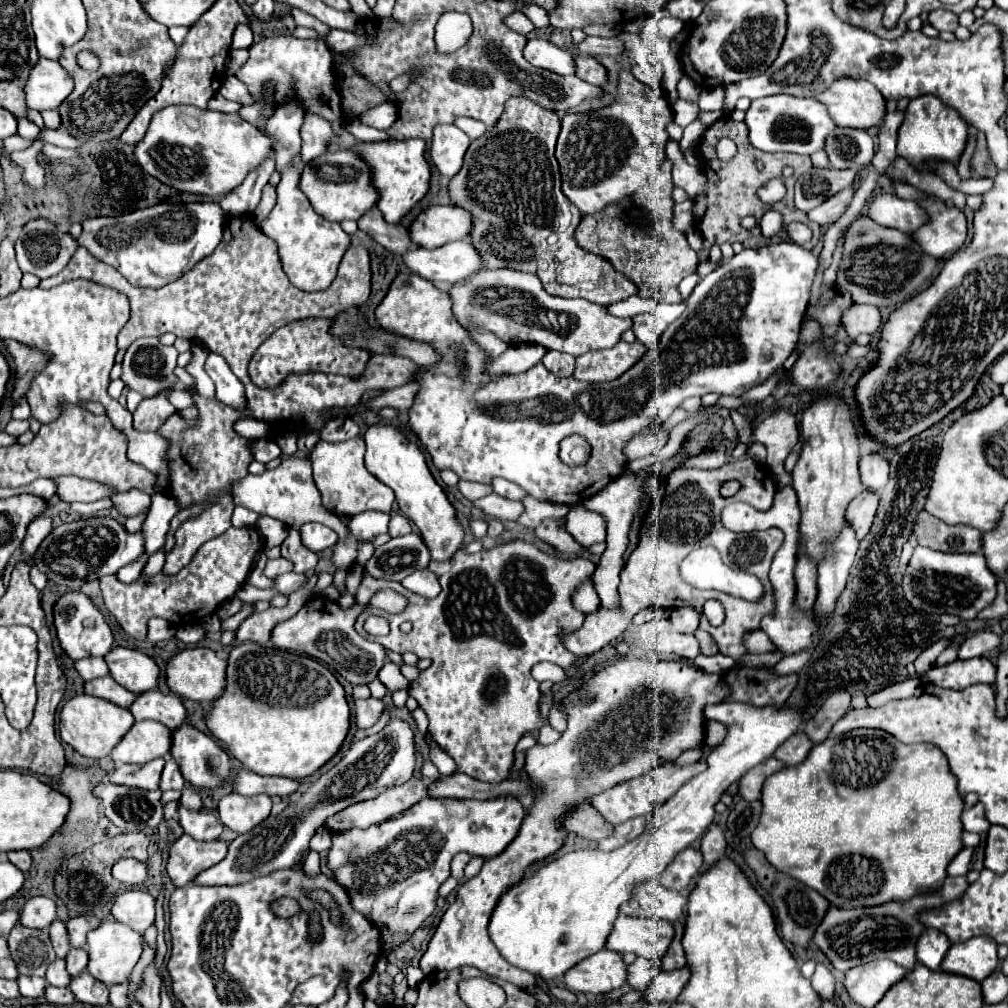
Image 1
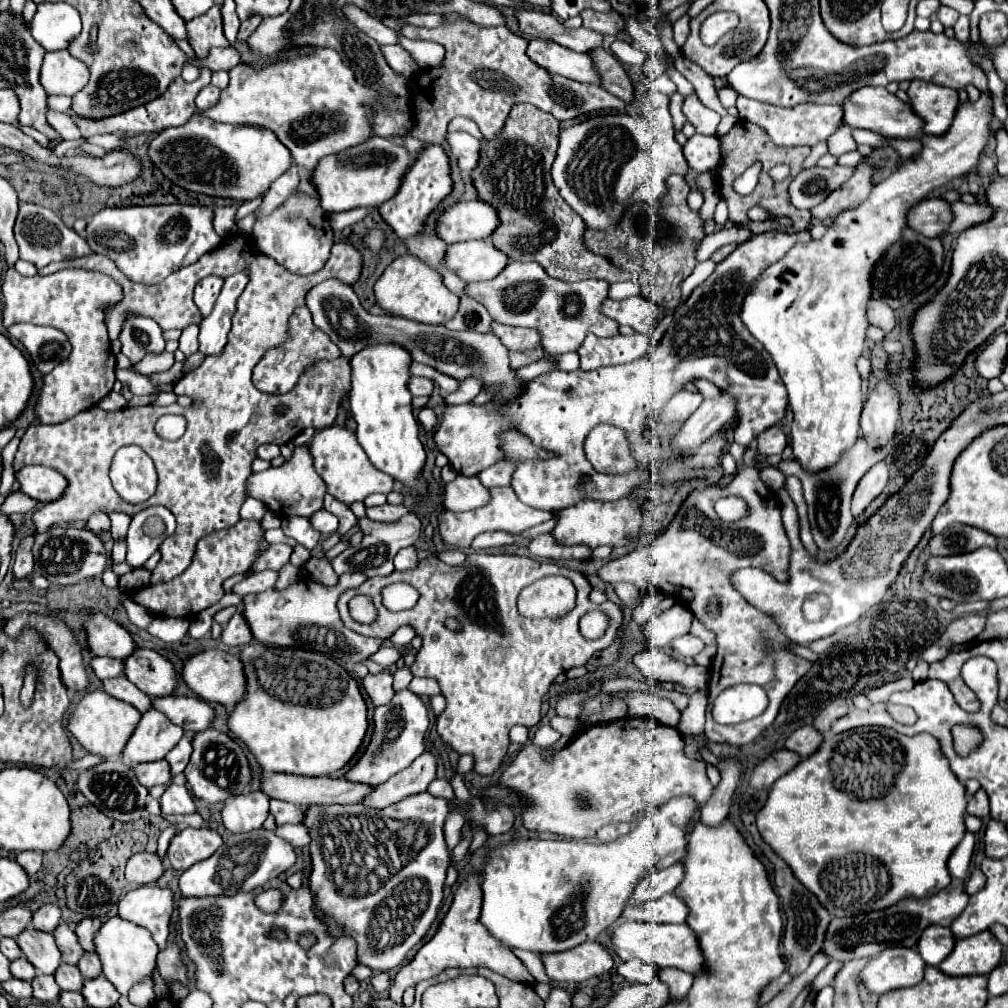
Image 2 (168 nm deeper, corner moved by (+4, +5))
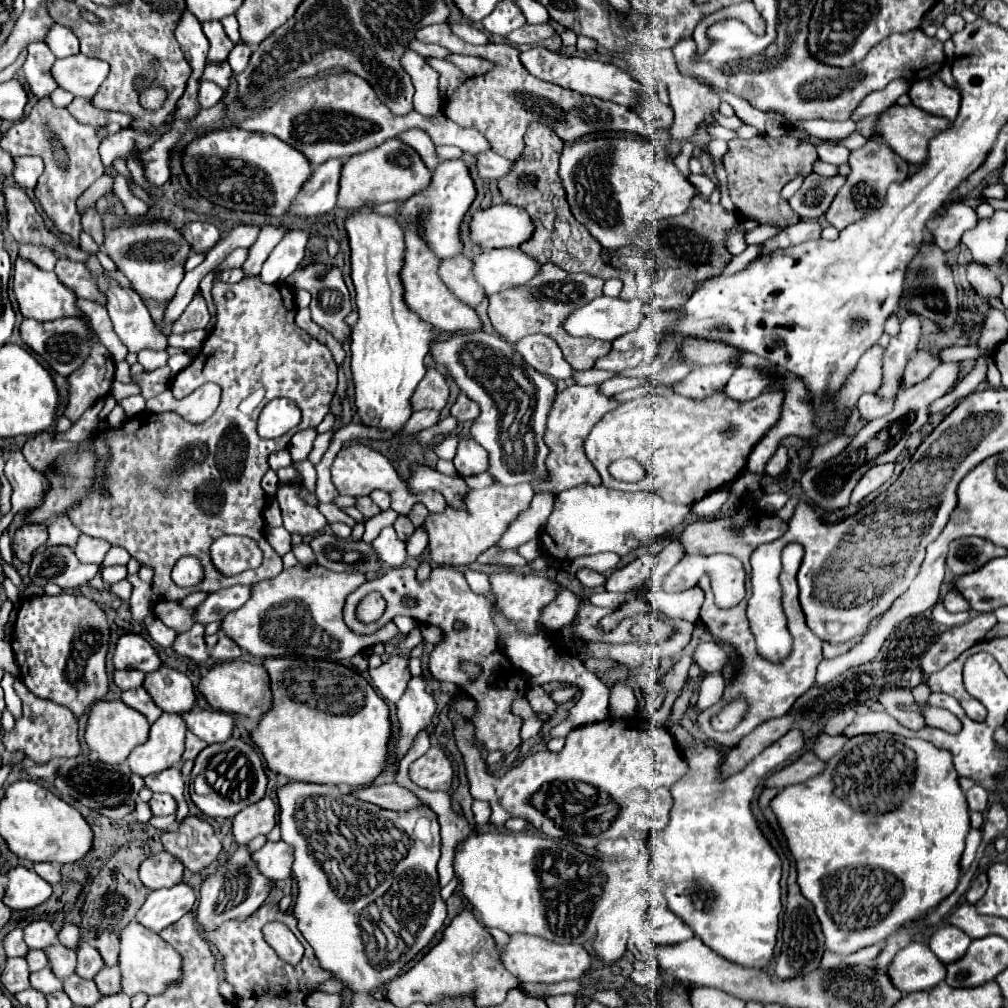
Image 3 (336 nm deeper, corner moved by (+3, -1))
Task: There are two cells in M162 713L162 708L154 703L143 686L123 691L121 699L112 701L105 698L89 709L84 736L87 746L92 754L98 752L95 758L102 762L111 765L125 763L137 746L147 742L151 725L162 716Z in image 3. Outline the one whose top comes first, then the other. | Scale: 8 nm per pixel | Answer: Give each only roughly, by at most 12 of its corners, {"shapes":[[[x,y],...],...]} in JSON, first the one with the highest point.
{"shapes":[[[143,686],[123,691],[124,704],[144,715],[151,725],[162,716]],[[121,699],[89,709],[84,738],[96,759],[125,763],[147,742],[148,719]]]}

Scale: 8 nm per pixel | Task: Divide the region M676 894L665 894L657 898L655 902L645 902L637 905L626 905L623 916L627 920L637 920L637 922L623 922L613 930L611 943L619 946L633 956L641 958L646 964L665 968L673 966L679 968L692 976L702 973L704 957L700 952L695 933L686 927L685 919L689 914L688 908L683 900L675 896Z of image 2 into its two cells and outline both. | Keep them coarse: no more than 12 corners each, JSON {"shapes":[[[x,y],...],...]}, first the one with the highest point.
{"shapes":[[[676,894],[626,905],[627,920],[684,924],[688,908]],[[623,922],[611,943],[692,976],[704,957],[684,924]]]}

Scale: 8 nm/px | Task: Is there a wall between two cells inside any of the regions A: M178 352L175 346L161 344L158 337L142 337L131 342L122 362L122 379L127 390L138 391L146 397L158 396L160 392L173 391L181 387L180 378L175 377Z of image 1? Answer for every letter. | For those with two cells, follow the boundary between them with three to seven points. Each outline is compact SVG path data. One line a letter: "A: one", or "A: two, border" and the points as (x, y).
A: one

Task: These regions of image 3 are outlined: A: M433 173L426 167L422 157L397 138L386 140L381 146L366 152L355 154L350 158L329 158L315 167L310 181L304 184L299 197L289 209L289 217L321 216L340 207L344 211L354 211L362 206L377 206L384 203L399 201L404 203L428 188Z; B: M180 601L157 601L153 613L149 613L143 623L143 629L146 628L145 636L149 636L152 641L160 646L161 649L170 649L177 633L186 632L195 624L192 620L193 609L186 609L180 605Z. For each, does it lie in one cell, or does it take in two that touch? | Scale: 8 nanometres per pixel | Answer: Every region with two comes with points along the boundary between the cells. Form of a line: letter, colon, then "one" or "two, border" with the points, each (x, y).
A: two, border (345, 159), (340, 172), (336, 199), (337, 206)
B: two, border (153, 612), (165, 624), (176, 633)

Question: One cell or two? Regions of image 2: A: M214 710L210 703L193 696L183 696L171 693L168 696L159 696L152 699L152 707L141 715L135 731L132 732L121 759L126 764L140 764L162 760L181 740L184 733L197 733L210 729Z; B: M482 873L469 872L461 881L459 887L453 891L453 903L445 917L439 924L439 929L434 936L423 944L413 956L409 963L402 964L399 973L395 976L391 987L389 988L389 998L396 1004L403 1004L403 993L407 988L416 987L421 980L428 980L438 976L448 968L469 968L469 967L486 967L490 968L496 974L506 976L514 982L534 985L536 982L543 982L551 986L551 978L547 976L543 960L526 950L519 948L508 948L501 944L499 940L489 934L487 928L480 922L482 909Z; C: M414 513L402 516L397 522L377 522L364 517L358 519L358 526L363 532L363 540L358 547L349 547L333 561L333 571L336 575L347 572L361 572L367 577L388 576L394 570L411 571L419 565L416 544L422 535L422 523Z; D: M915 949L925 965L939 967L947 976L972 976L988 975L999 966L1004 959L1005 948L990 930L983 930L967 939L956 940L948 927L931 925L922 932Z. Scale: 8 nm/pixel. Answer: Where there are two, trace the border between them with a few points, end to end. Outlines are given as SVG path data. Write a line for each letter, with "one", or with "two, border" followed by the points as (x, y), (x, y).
A: two, border (152, 707), (164, 714), (184, 732)
B: two, border (510, 948), (523, 965), (536, 981)
C: two, border (415, 546), (404, 547), (394, 557), (393, 564), (395, 569)
D: two, border (956, 940), (952, 950), (938, 966)

